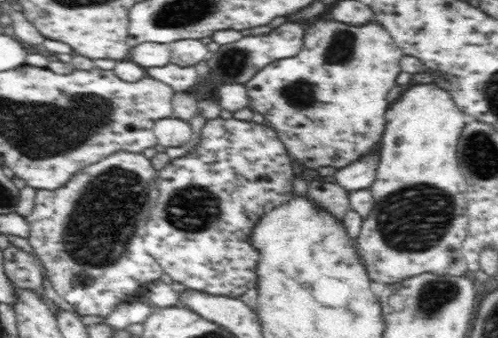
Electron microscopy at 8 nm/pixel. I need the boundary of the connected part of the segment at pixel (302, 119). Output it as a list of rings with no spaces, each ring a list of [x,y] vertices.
[[[324,17],[322,20],[308,25],[306,33],[304,33],[302,49],[298,51],[296,57],[279,59],[265,65],[245,83],[247,94],[249,95],[249,108],[254,112],[261,113],[266,117],[266,121],[272,123],[272,128],[278,138],[284,142],[286,150],[288,150],[293,159],[300,161],[301,165],[313,170],[318,170],[320,167],[333,167],[336,170],[340,170],[350,166],[350,163],[353,163],[356,159],[361,159],[364,155],[370,155],[381,144],[387,123],[385,119],[386,109],[389,110],[392,106],[392,103],[388,103],[388,93],[396,85],[396,77],[402,71],[400,65],[403,57],[403,51],[394,43],[391,35],[377,21],[373,20],[370,23],[366,23],[366,25],[356,27],[355,25],[340,24],[335,20],[330,20],[329,17]]]

